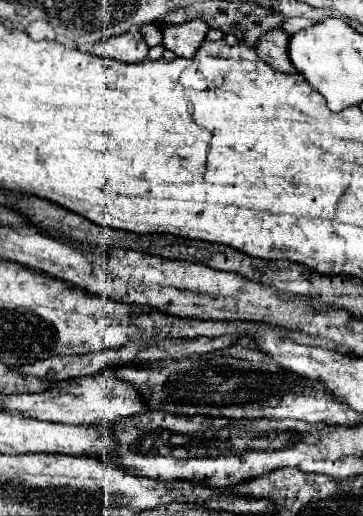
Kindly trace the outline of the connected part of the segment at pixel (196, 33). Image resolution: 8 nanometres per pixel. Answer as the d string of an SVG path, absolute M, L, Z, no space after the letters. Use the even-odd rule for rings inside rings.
M190 20L184 24L168 24L162 28L164 34L164 48L172 50L176 56L182 58L192 58L194 52L200 48L208 32L208 24L202 20Z

